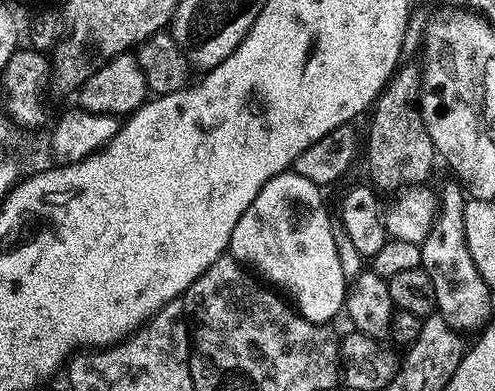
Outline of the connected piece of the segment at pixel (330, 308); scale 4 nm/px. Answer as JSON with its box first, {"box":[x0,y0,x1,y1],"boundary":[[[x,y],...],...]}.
{"box":[228,169,348,325],"boundary":[[[293,169],[272,177],[272,181],[268,181],[268,185],[256,193],[256,201],[244,209],[244,217],[236,221],[228,251],[239,263],[253,269],[267,284],[277,288],[299,315],[313,323],[326,325],[331,322],[329,319],[336,318],[343,310],[348,282],[340,269],[340,260],[332,239],[332,216],[326,212],[322,195],[323,188],[308,181],[308,177],[300,177]]]}

